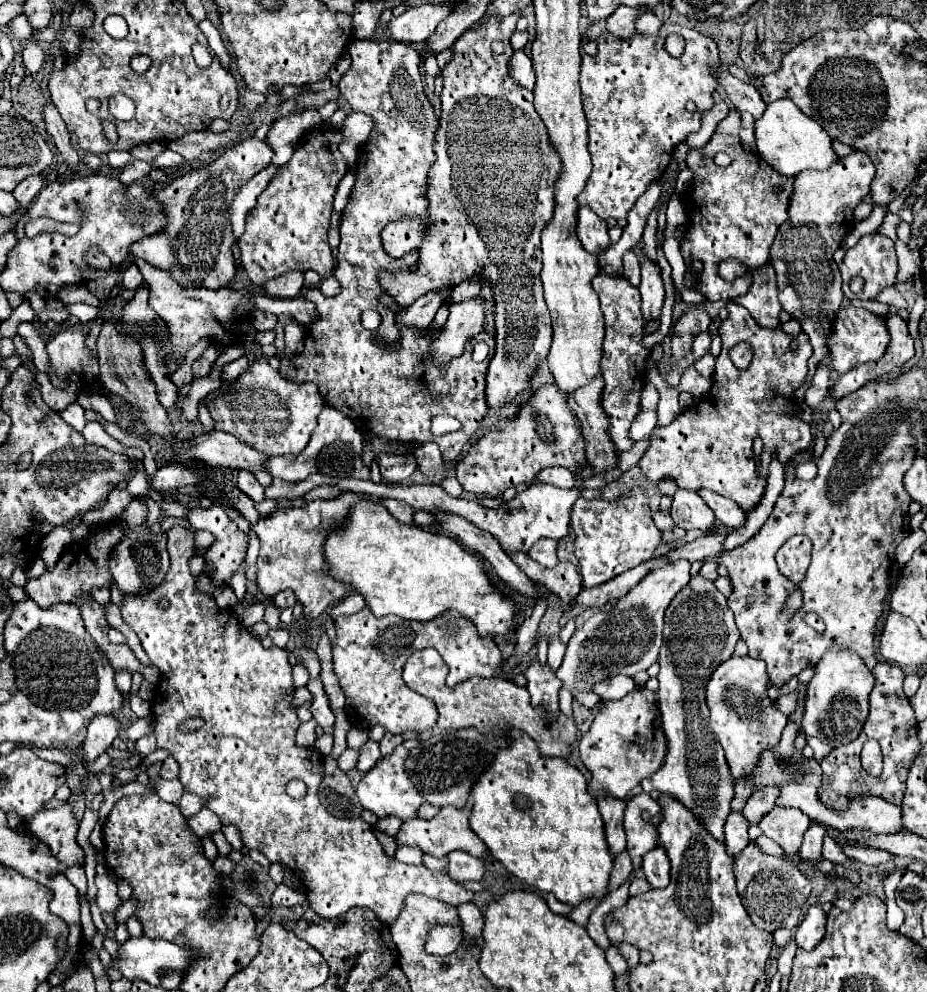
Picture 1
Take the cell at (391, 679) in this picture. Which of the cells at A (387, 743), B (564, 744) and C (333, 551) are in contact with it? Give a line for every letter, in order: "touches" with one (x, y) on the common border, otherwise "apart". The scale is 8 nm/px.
A: touches (393, 732)
B: touches (446, 679)
C: touches (399, 616)

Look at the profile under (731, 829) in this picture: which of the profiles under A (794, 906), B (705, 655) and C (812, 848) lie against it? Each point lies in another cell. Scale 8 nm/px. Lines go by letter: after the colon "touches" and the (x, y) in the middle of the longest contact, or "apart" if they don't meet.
A: touches (742, 849)
B: touches (724, 825)
C: apart

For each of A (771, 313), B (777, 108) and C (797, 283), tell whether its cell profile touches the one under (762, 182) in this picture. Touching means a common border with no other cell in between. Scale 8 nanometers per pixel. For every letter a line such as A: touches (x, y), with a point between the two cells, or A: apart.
A: touches (751, 280)
B: touches (771, 166)
C: touches (786, 218)

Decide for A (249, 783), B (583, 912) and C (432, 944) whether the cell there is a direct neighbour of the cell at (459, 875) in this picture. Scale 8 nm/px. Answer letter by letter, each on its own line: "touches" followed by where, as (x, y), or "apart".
A: touches (451, 878)
B: apart
C: apart

